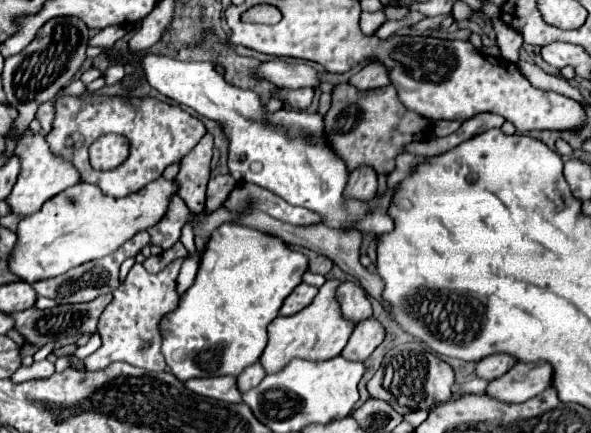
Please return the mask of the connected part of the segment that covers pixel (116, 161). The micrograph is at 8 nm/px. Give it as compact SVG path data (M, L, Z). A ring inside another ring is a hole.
M104 134L90 146L90 164L96 170L118 168L129 155L129 144L124 136Z

